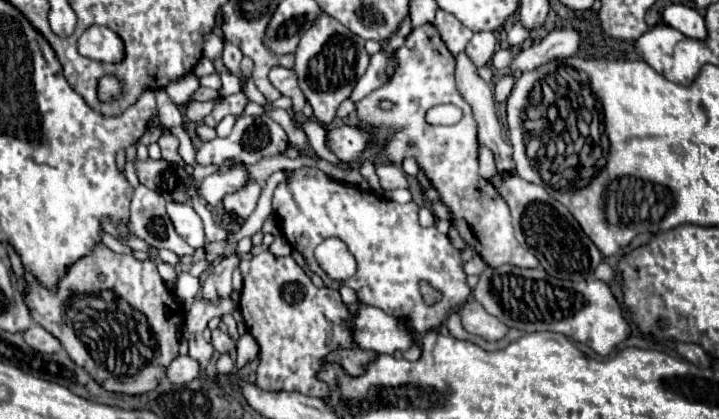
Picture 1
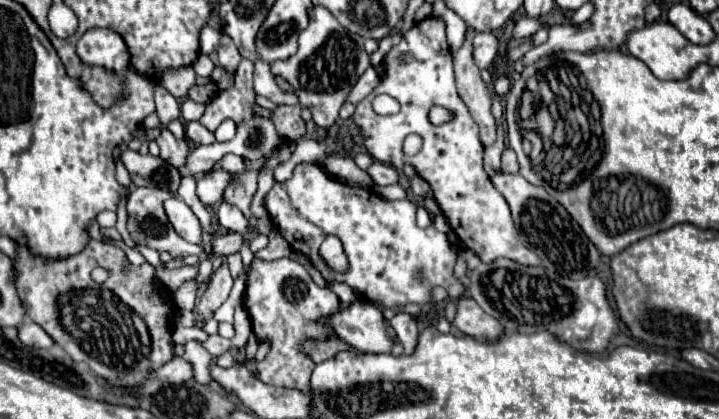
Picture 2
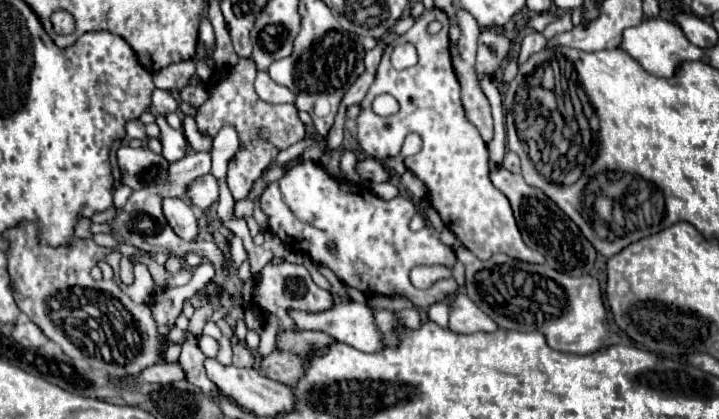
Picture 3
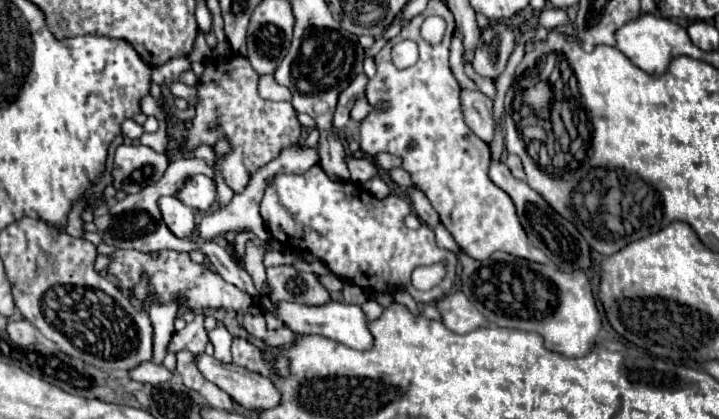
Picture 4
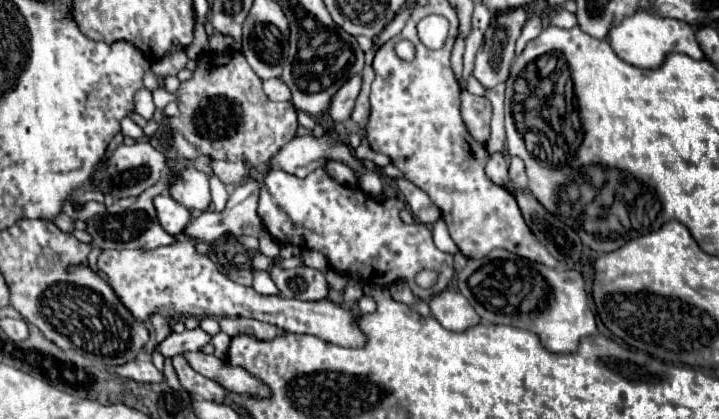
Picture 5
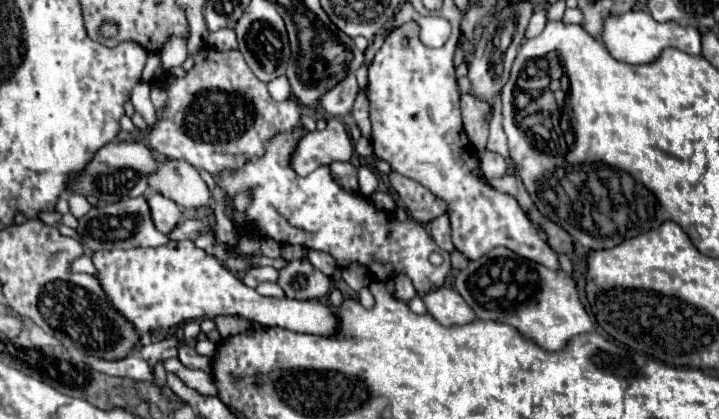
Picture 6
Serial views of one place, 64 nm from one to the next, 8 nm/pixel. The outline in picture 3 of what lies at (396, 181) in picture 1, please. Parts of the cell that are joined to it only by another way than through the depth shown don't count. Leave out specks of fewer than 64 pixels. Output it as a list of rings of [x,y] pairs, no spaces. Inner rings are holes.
[[[366,158],[366,160],[358,162],[356,174],[360,176],[360,180],[370,180],[370,182],[386,182],[390,178],[386,168],[382,166],[382,162],[374,160],[374,158]]]

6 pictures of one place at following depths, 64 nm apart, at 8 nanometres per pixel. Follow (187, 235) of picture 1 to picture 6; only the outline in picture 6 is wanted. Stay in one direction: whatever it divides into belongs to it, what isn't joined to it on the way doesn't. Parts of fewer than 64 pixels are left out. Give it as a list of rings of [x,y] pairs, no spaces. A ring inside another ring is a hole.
[[[148,192],[146,200],[148,200],[150,212],[152,212],[152,222],[154,222],[156,230],[168,234],[178,224],[178,220],[182,218],[180,208],[172,200],[164,198],[158,192]]]

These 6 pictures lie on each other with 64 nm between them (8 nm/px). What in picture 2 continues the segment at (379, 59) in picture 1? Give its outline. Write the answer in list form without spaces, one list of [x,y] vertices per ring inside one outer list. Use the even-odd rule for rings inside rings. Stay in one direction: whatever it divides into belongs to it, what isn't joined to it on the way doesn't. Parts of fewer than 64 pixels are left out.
[[[368,68],[368,70],[358,78],[358,82],[354,84],[352,92],[348,94],[348,102],[358,104],[362,98],[366,98],[366,96],[378,86],[378,82],[380,82],[380,74],[378,74],[378,70]]]

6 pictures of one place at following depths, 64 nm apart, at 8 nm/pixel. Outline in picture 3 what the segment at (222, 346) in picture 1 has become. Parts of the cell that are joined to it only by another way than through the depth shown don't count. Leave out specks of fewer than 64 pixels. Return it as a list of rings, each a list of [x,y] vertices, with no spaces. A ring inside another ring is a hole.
[[[202,336],[200,338],[200,350],[206,354],[206,356],[216,356],[216,352],[218,352],[218,342],[214,340],[214,338],[210,338],[210,336]]]

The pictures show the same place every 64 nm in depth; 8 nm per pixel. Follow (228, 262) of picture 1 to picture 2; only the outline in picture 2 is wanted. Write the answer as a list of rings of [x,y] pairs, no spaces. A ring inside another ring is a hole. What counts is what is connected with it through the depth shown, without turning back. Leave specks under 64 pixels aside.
[[[222,264],[222,266],[214,272],[214,276],[212,276],[212,280],[210,280],[210,284],[208,284],[208,290],[204,292],[202,300],[198,302],[194,314],[196,314],[200,320],[208,322],[208,320],[212,318],[214,310],[228,298],[230,290],[232,290],[232,282],[234,282],[234,280],[232,280],[232,276],[230,276],[230,272],[228,272],[228,266]]]

